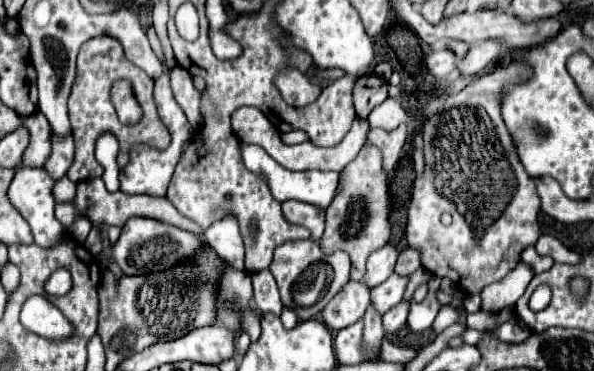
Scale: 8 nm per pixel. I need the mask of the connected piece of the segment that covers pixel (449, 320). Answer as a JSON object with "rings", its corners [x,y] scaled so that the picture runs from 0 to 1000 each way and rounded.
{"rings":[[[744,825],[741,841],[737,841],[737,852],[734,852],[734,863],[731,863],[731,873],[727,873],[727,889],[734,900],[741,900],[754,879],[761,879],[764,868],[771,868],[771,836],[761,830],[761,825]]]}

